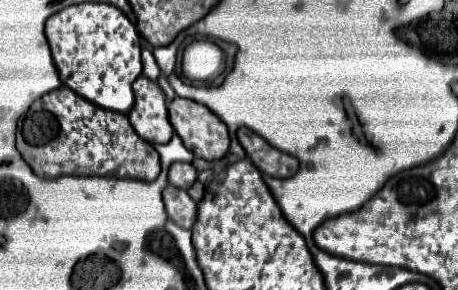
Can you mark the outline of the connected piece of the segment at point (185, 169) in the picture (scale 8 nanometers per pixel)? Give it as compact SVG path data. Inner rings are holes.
M172 163L168 181L178 189L190 189L198 177L198 171L190 163Z

